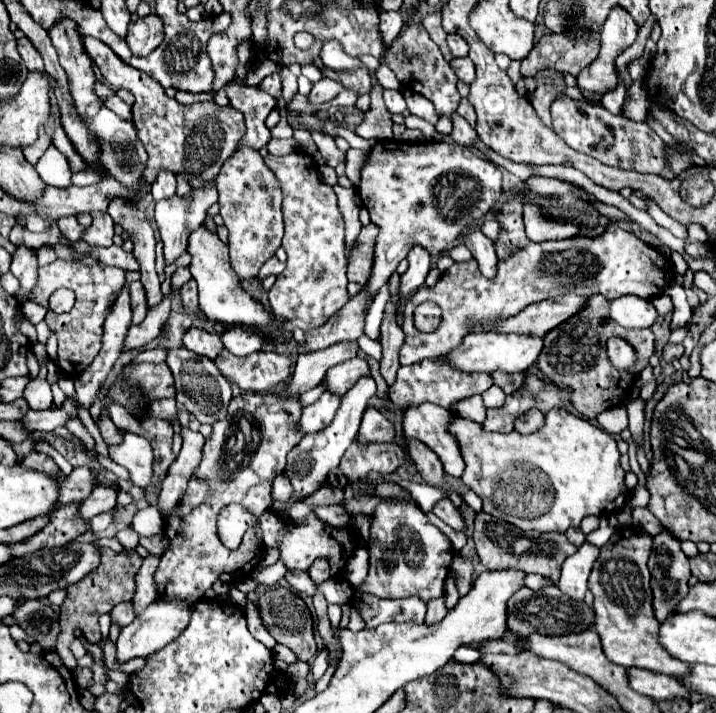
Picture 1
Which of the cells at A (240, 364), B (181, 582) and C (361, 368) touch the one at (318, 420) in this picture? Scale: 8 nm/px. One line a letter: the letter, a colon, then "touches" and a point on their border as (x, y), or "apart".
A: apart
B: touches (297, 423)
C: touches (332, 394)

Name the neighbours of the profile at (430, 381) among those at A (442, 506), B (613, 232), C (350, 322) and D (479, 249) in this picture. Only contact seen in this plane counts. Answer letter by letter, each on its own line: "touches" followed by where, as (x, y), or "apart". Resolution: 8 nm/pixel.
A: apart
B: touches (420, 360)
C: apart
D: apart

